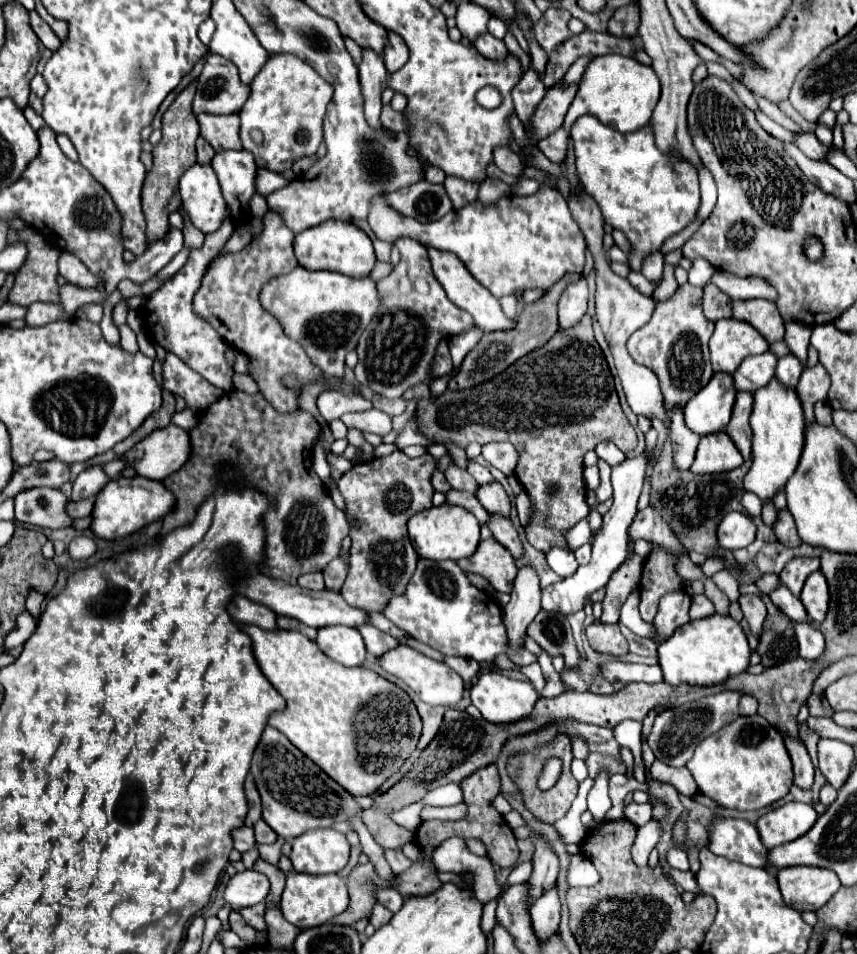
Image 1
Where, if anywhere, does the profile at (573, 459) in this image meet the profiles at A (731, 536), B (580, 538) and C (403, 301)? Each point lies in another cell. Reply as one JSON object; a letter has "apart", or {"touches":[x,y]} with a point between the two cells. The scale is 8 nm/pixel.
{"A":"apart","B":{"touches":[569,529]},"C":{"touches":[414,386]}}

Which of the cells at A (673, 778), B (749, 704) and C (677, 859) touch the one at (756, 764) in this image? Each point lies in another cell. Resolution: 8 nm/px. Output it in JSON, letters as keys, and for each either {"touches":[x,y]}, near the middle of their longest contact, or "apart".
{"A":{"touches":[693,778]},"B":{"touches":[748,715]},"C":"apart"}

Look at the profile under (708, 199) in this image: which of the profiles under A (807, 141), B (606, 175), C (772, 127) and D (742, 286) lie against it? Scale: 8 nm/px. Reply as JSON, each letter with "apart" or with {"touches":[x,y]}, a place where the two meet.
{"A":"apart","B":{"touches":[699,197]},"C":"apart","D":"apart"}

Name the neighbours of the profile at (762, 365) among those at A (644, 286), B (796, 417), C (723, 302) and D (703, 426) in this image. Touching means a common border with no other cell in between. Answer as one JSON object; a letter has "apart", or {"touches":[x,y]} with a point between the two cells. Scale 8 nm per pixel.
{"A":"apart","B":{"touches":[764,385]},"C":"apart","D":{"touches":[733,383]}}

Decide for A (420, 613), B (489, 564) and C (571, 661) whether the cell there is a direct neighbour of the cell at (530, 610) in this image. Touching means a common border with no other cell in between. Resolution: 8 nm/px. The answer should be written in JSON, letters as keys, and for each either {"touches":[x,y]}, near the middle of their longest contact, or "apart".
{"A":{"touches":[507,633]},"B":{"touches":[513,581]},"C":{"touches":[531,621]}}

